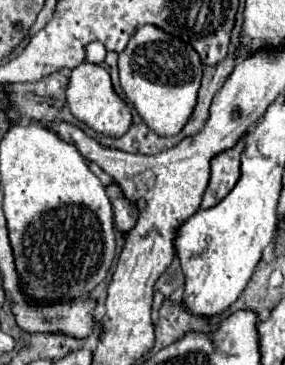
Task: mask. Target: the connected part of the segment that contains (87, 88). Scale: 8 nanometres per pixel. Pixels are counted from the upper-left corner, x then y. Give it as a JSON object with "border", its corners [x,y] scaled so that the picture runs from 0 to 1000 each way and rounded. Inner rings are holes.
{"border":[[[288,170],[281,181],[267,181],[246,197],[239,241],[232,241],[232,274],[239,274],[246,307],[274,329],[302,334],[337,362],[358,362],[358,367],[379,367],[379,373],[421,373],[463,340],[463,307],[456,307],[449,285],[400,252],[379,192],[344,181],[344,175]]]}

